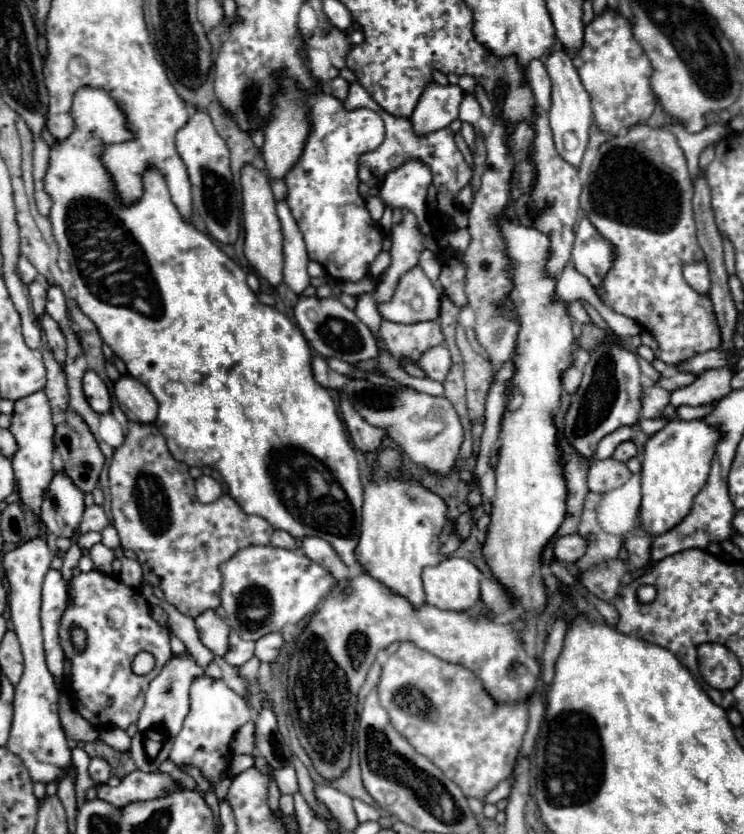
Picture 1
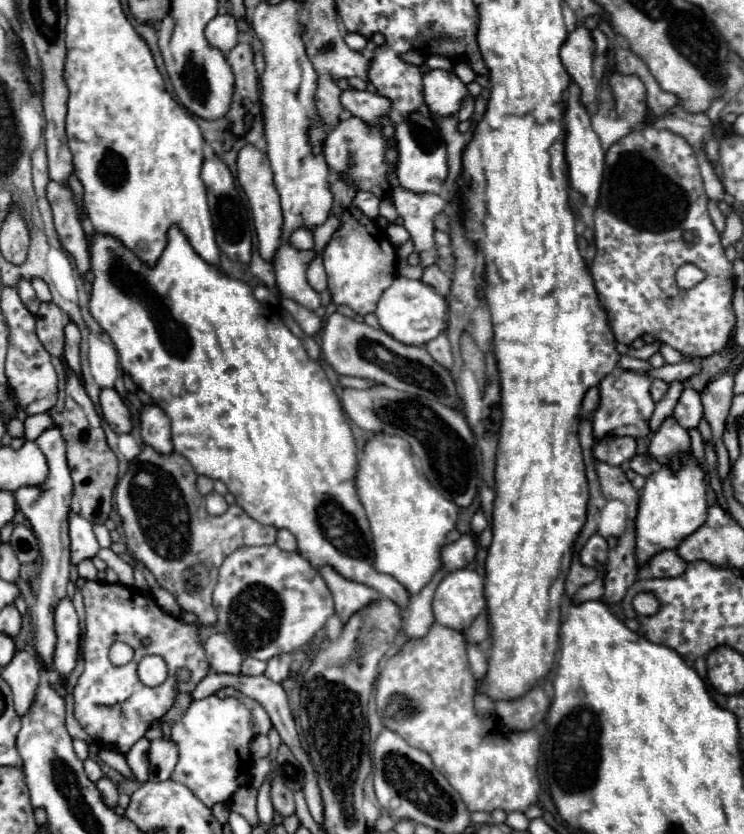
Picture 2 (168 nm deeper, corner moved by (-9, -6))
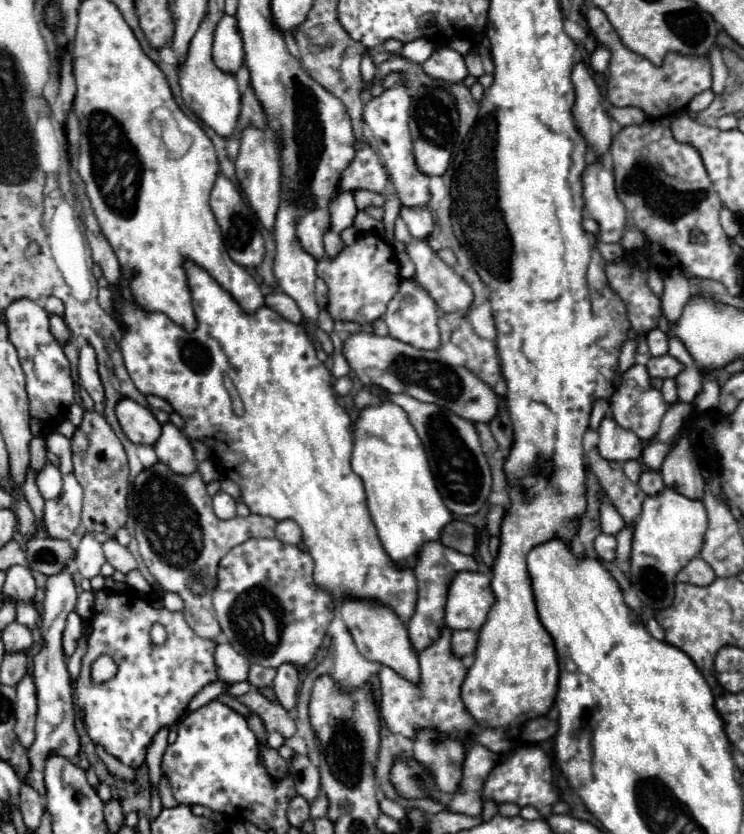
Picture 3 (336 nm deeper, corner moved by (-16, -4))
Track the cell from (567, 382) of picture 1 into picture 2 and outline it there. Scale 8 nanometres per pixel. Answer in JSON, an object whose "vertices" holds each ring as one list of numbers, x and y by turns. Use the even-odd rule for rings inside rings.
{"vertices":[[593,386,593,388,589,388,589,392,587,392,587,394,585,394,585,398,583,398,581,416,589,420,589,418,591,418,591,414,595,412,597,404,599,404,599,388,597,388,597,386]]}

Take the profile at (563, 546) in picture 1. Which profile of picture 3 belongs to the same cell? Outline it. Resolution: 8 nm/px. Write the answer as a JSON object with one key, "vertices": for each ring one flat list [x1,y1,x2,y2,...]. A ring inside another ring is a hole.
{"vertices":[[600,534,600,536,596,536,596,540,594,540,594,550,596,550,596,554,598,554,600,560,612,562,614,556,616,556,616,538,610,536,610,534]]}

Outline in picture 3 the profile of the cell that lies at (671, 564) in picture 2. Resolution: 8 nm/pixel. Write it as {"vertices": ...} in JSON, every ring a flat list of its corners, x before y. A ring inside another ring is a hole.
{"vertices":[[692,558,682,570,680,574,676,576,676,582,690,582,690,584,696,584,696,586,706,586,710,584,712,580,716,578,714,570,700,558]]}

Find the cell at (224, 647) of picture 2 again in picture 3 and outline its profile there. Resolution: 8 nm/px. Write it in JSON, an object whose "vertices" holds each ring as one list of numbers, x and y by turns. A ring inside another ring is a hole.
{"vertices":[[218,644,216,646,216,668,218,668,218,678,226,684,242,682,248,678,248,668,250,662,242,654,238,654,232,644]]}

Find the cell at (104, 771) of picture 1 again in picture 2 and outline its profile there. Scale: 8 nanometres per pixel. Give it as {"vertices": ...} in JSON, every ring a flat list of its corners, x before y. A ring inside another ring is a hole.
{"vertices":[[101,778,101,780,97,782,97,790,99,790,103,802,105,802,109,808,117,808,117,798,119,798,119,794,117,794,115,784,113,784,109,778]]}

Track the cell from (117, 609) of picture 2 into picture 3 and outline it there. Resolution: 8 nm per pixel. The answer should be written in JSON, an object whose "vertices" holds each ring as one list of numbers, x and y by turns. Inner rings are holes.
{"vertices":[[108,590,94,592,94,614,92,614,92,634,88,638,88,652,82,658,82,672,76,680,76,702,84,712,84,724,88,736,94,744,102,744,112,756,122,760,130,768,138,768,144,762,146,748,152,736,162,728,174,724,190,702,190,698,200,692,206,684,218,680,216,664,214,664,214,648,216,642,198,636,188,622,184,620,182,612,170,612,166,608,156,608,148,602,148,598,136,594,128,598,120,598,120,602,112,604,112,594],[152,624,162,624,168,632,168,640,164,646,152,646,150,642,150,628],[110,654,118,666,114,678,102,684,90,684,90,668,102,656]]}

